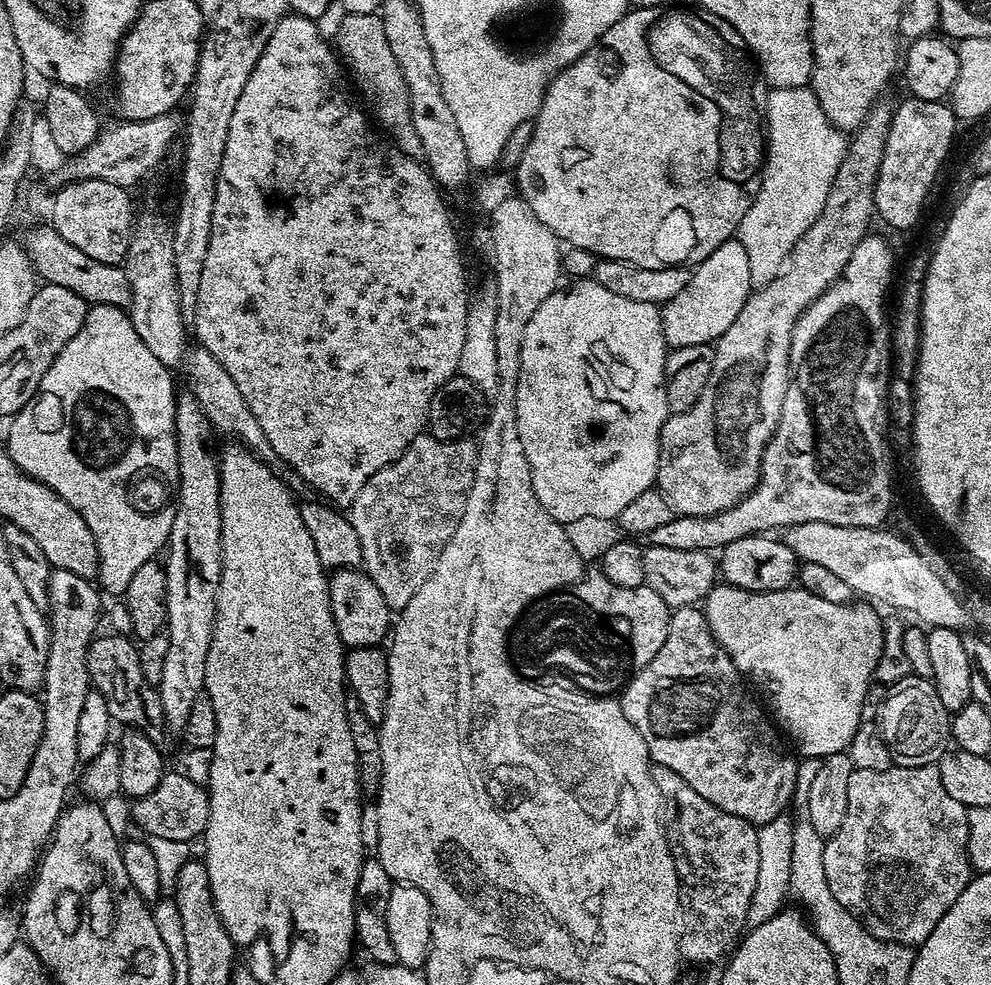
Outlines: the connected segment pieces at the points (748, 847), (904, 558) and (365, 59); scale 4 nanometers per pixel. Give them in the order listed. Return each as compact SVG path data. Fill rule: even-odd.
M652 764L652 777L666 805L666 835L686 909L680 929L681 957L692 964L723 961L745 931L746 910L758 882L757 825L718 810L666 766Z
M802 522L783 529L782 539L790 550L794 550L797 561L806 564L814 562L829 569L837 578L846 581L852 593L865 601L885 604L888 610L899 610L904 614L909 612L928 628L964 630L969 626L966 604L950 594L949 587L926 566L903 535L895 536L886 529L884 526L855 528L830 526L828 522Z
M345 15L335 43L343 63L356 71L356 80L364 91L363 103L370 109L375 123L387 133L396 148L402 150L402 154L423 157L422 141L418 139L418 130L414 130L414 118L410 114L410 90L406 90L406 78L402 78L398 58L394 58L394 53L390 51L390 42L386 42L386 30L379 15Z

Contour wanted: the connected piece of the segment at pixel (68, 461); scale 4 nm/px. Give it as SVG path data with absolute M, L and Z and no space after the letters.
M94 304L89 307L86 318L82 322L82 330L78 330L78 334L74 334L74 338L70 338L70 342L66 342L66 346L62 346L62 354L58 354L58 358L54 358L50 370L46 370L32 401L22 411L11 417L9 423L12 425L8 428L6 447L10 458L27 476L53 488L63 500L70 502L70 506L74 506L74 510L78 510L78 514L82 514L82 518L86 522L86 526L90 526L90 530L94 534L94 542L98 546L99 583L102 588L102 583L104 583L103 591L105 593L107 593L106 591L113 592L116 598L123 597L137 570L146 566L146 562L157 559L165 551L170 538L170 530L176 513L176 487L180 484L178 446L174 426L177 389L172 388L172 380L174 381L174 376L170 369L162 362L158 362L158 358L154 358L154 354L150 354L150 346L146 346L146 342L142 342L142 338L138 338L138 330L134 330L132 317L125 309L106 304Z

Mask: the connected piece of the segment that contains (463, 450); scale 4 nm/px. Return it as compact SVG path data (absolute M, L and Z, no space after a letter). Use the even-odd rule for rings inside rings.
M421 434L410 442L402 458L378 470L378 474L358 490L358 498L354 498L350 509L350 519L354 534L358 534L362 542L362 568L374 586L382 590L382 598L386 598L389 609L404 608L406 602L418 594L418 586L422 586L434 570L446 542L454 538L454 530L458 530L458 522L462 522L466 510L470 486L474 486L477 451L477 441L472 438L439 440L431 434Z

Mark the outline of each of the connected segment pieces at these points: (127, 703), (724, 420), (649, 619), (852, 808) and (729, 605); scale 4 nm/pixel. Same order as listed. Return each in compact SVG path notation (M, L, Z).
M97 635L88 647L88 678L91 687L106 702L106 710L110 710L117 725L125 724L125 729L144 732L150 742L163 745L166 729L162 698L157 685L146 682L146 674L142 674L139 647L135 643L132 645L127 635L107 635Z
M877 101L866 118L851 135L848 150L835 175L830 192L826 194L826 206L822 214L798 238L792 248L780 275L769 284L761 284L749 295L748 300L738 310L730 330L715 342L712 353L714 366L710 370L710 382L698 397L698 402L690 410L669 415L660 431L660 457L656 471L655 487L668 499L673 513L681 516L716 516L727 508L733 508L743 496L749 496L756 489L762 471L762 458L770 438L778 424L782 412L782 398L786 396L786 386L790 375L790 342L794 326L800 315L826 291L834 281L840 279L854 246L869 235L868 223L874 220L874 186L877 184L878 170L885 150L886 135L892 121L893 107Z
M599 572L592 576L592 580L588 580L588 584L584 584L584 588L580 588L580 596L584 596L584 600L588 600L588 604L592 604L596 612L600 612L600 616L604 616L604 624L612 624L612 628L620 632L623 643L635 656L638 669L645 668L650 658L654 658L654 654L662 650L662 642L666 642L670 609L666 602L662 602L662 598L658 598L658 594L654 594L652 588L614 586L614 582L610 582Z
M927 764L921 768L893 766L886 770L853 770L846 797L846 818L842 818L842 826L838 826L835 834L822 844L822 870L826 874L830 894L834 894L834 898L838 898L838 902L842 902L846 910L853 912L864 923L866 931L874 934L874 938L895 944L919 946L926 942L926 938L930 938L930 930L938 926L942 914L946 914L946 910L950 910L950 906L958 902L958 894L966 890L974 875L972 863L968 861L968 809L962 806L962 802L957 802L950 798L950 794L946 794L946 786L942 786L940 770L936 764Z
M720 582L713 587L712 591L702 601L702 611L706 619L708 619L708 625L714 634L714 638L724 647L726 654L730 654L730 658L741 676L747 678L753 685L756 683L764 691L764 696L768 699L769 704L767 704L767 707L770 712L770 707L772 707L773 713L771 712L771 715L774 717L775 723L785 733L788 731L792 735L793 742L800 747L801 753L799 752L799 755L804 758L823 758L830 754L847 752L850 742L862 722L863 716L860 715L864 712L864 699L868 696L868 687L874 684L876 664L879 662L884 644L884 622L881 613L878 614L875 610L877 611L868 602L849 602L847 604L826 602L826 598L818 598L814 594L810 594L802 586L783 588L781 592L751 592L750 590L742 590Z

